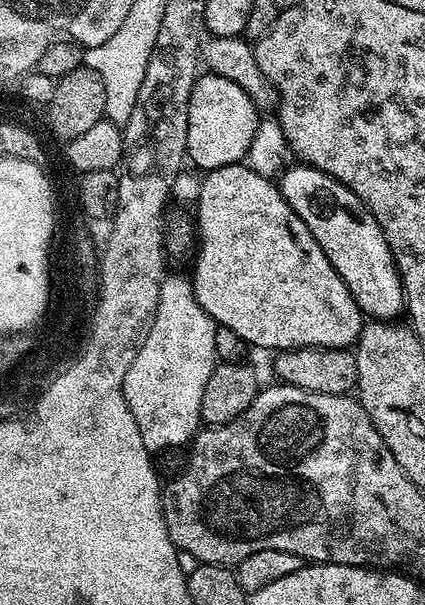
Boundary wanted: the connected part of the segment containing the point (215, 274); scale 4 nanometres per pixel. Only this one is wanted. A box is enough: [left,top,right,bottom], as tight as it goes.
[191,162,363,352]

